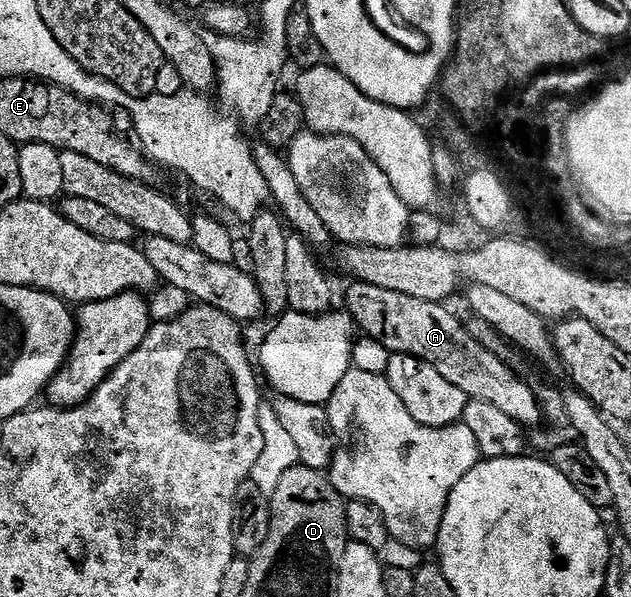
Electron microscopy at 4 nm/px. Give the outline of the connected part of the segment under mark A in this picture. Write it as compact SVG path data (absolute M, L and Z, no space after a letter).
M353 281L352 287L344 294L343 309L352 317L353 323L360 326L365 335L381 342L391 354L409 354L426 364L430 368L438 368L438 372L454 388L458 388L469 400L492 404L498 411L510 416L511 420L517 422L522 428L536 428L542 422L542 407L537 393L531 390L526 383L522 382L503 361L501 355L487 350L474 336L470 336L467 325L459 322L447 309L447 305L430 300L414 300L414 296L402 296L402 292L390 292L386 288L374 288L374 284Z

